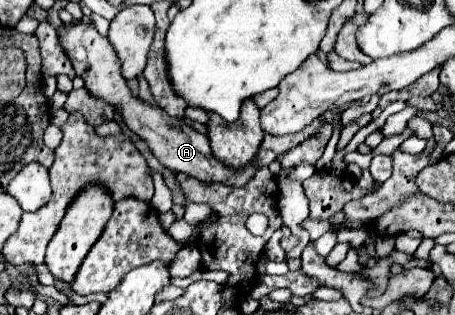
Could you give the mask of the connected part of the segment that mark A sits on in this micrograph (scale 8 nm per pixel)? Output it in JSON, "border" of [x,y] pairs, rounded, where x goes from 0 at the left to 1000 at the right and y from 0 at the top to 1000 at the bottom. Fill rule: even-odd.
{"border":[[[160,67],[156,79],[134,79],[125,92],[125,117],[130,117],[134,156],[160,200],[165,232],[187,257],[187,283],[196,283],[196,295],[204,308],[226,314],[231,327],[248,333],[266,359],[270,390],[323,454],[323,467],[332,473],[332,486],[345,498],[345,511],[358,530],[367,530],[380,549],[407,549],[407,556],[429,562],[451,581],[499,575],[503,587],[530,594],[530,587],[538,587],[538,575],[547,575],[547,556],[538,543],[499,537],[468,498],[459,441],[446,422],[429,416],[398,378],[371,371],[358,346],[292,308],[279,276],[279,257],[266,238],[266,200],[257,194],[257,168],[248,156],[248,143],[240,137],[235,117],[218,111],[204,79],[191,79],[182,67]]]}

